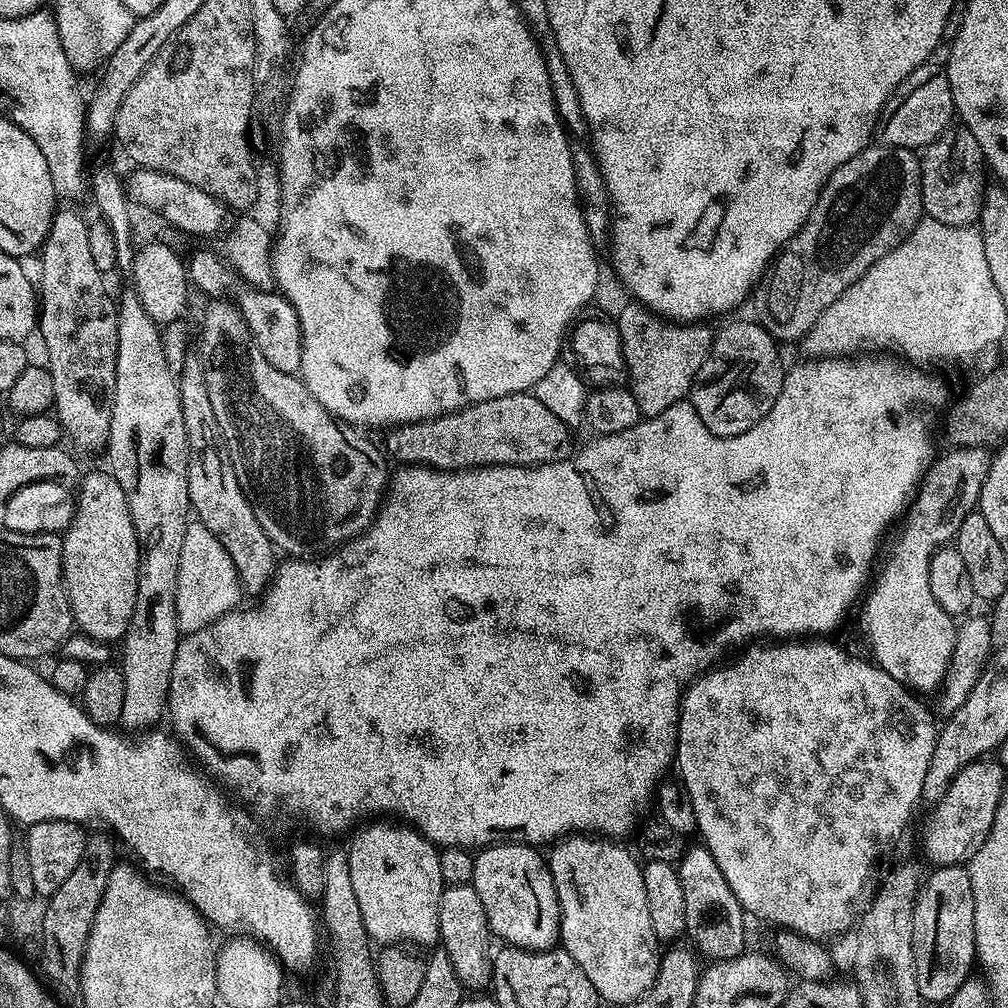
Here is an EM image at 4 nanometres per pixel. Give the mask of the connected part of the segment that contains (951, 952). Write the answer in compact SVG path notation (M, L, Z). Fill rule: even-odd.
M950 864L935 869L932 877L925 879L914 906L914 966L918 978L921 1001L943 1005L973 975L972 963L977 963L976 935L974 934L974 886L970 886L967 867Z

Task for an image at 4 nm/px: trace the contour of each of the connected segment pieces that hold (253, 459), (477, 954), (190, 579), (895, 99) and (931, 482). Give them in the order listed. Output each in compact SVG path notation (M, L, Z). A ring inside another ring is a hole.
M216 302L212 309L204 316L204 325L200 328L200 360L199 367L204 370L206 378L206 391L210 393L210 402L214 405L214 418L218 418L218 430L222 430L222 438L226 450L230 454L230 462L234 466L234 474L238 478L238 486L242 486L242 494L250 502L262 530L271 538L273 545L281 553L284 552L288 558L320 558L333 550L340 548L341 545L356 539L361 532L367 531L377 518L382 505L386 500L386 493L390 483L390 472L384 469L384 460L386 456L383 451L380 452L363 436L363 431L357 430L353 425L345 424L336 419L332 413L326 411L322 402L310 394L310 390L304 385L299 375L282 370L274 370L266 358L262 358L262 350L256 346L246 322L242 318L238 308L228 302Z
M449 884L442 894L440 913L439 943L450 954L454 962L454 972L458 974L461 985L468 990L484 990L492 983L492 962L488 952L488 919L486 910L482 910L482 901L471 884ZM472 988L472 989L471 989Z
M189 523L186 538L182 541L182 558L178 558L176 617L181 633L197 632L206 626L210 626L215 620L226 615L227 612L233 611L239 605L236 603L239 602L240 596L242 597L240 579L234 570L234 562L230 562L230 554L226 554L222 542L218 542L218 538L214 538L214 534L210 534L210 530L206 530L204 524Z
M936 62L918 66L892 92L892 97L884 103L878 121L878 140L890 148L923 150L943 134L954 120L952 91L947 71Z
M955 447L948 451L952 452L929 464L910 507L903 513L904 525L896 536L896 545L889 550L880 573L875 573L863 597L864 636L872 651L871 659L890 678L916 694L935 693L943 685L958 627L953 616L946 614L930 594L930 558L955 537L962 518L979 505L980 485L990 463L984 448Z

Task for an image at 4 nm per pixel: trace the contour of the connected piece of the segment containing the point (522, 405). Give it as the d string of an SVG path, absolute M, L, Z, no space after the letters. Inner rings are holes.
M531 391L506 394L502 398L490 398L486 402L473 404L471 408L459 408L457 412L447 412L445 416L436 416L432 420L418 420L413 424L399 425L395 430L389 432L392 433L388 436L388 448L386 447L386 452L391 459L393 456L393 458L397 460L397 465L423 466L425 469L435 469L438 472L445 473L463 472L465 468L490 468L499 464L522 464L525 466L549 464L550 462L569 459L574 452L572 440L568 437L568 432L570 432L569 427L564 425L558 418L554 418L554 416L550 414L550 410L546 410L546 406L542 406L542 402L538 402L538 398Z

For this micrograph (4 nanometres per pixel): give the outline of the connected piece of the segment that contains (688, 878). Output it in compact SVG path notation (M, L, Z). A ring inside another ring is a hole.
M696 842L693 848L685 847L678 861L678 871L682 882L682 895L686 898L686 934L696 942L694 946L699 955L708 956L709 961L739 956L746 948L744 944L746 913L738 902L734 890L730 890L730 882L726 882L722 870L718 870L714 854L710 854L710 850L700 842Z

